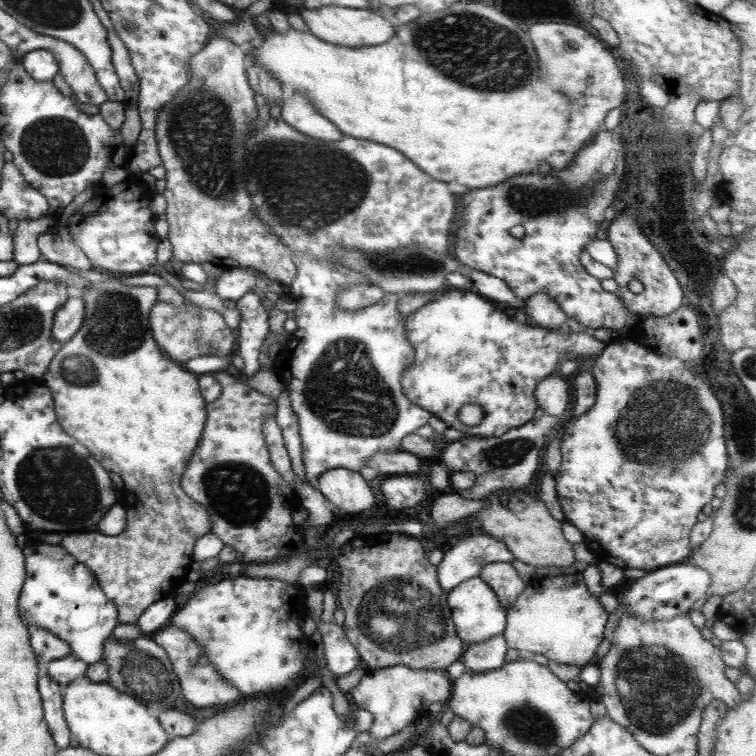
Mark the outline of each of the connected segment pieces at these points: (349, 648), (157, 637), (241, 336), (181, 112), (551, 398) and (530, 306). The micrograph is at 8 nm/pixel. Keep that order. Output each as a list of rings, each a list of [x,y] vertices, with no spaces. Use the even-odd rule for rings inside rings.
[[[333,621],[317,622],[316,630],[321,635],[325,665],[335,678],[351,673],[360,664],[358,652],[345,636],[342,626]]]
[[[167,624],[155,631],[151,640],[159,645],[168,656],[172,672],[176,674],[180,685],[182,698],[187,700],[191,706],[195,706],[195,708],[211,708],[211,706],[219,706],[219,704],[231,704],[231,702],[237,702],[237,700],[243,698],[235,687],[229,685],[216,672],[216,669],[212,668],[210,662],[207,661],[207,657],[205,657],[205,653],[201,651],[201,647],[183,629]]]
[[[253,289],[236,300],[240,321],[238,323],[235,351],[242,361],[243,368],[239,371],[243,377],[250,378],[259,370],[259,351],[269,332],[267,327],[268,308],[261,305]]]
[[[213,33],[208,39],[206,46],[195,55],[191,55],[191,58],[187,60],[187,84],[175,92],[175,96],[169,102],[166,102],[159,108],[157,117],[155,118],[155,141],[157,141],[157,152],[161,159],[161,166],[165,171],[165,187],[162,195],[166,200],[166,209],[163,215],[165,215],[168,224],[167,238],[171,245],[171,260],[187,263],[203,263],[210,262],[211,264],[226,268],[253,268],[265,276],[269,280],[273,280],[275,284],[281,285],[285,288],[285,291],[289,288],[291,280],[295,278],[295,265],[289,257],[289,250],[283,243],[269,230],[269,226],[265,226],[257,216],[255,212],[251,210],[251,200],[247,198],[247,190],[245,190],[245,184],[243,184],[243,148],[241,148],[241,140],[243,140],[243,134],[247,130],[251,131],[251,123],[257,121],[257,104],[255,104],[255,98],[253,98],[253,91],[249,86],[246,77],[246,56],[243,47],[238,47],[233,44],[231,40],[226,37]]]
[[[558,373],[545,377],[537,383],[534,398],[544,415],[561,417],[567,408],[567,402],[569,402],[566,378]]]
[[[535,293],[531,295],[521,308],[523,314],[530,318],[530,324],[550,331],[565,328],[565,313],[555,304],[547,294]]]

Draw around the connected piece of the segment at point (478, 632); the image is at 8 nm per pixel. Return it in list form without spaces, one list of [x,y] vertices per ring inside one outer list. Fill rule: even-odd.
[[[478,576],[459,582],[446,594],[447,605],[451,609],[456,635],[466,645],[483,642],[495,634],[501,634],[505,626],[506,610],[495,597],[495,593]]]

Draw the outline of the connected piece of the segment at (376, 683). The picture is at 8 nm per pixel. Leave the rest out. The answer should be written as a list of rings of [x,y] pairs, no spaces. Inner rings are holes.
[[[396,665],[366,671],[350,693],[360,709],[372,714],[371,726],[366,730],[368,736],[387,738],[405,728],[417,716],[427,714],[431,704],[445,704],[451,694],[450,688],[444,670],[421,671]]]

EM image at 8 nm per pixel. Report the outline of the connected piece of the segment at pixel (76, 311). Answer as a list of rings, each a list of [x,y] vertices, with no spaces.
[[[69,297],[53,314],[51,337],[58,343],[67,342],[83,322],[83,299]]]

